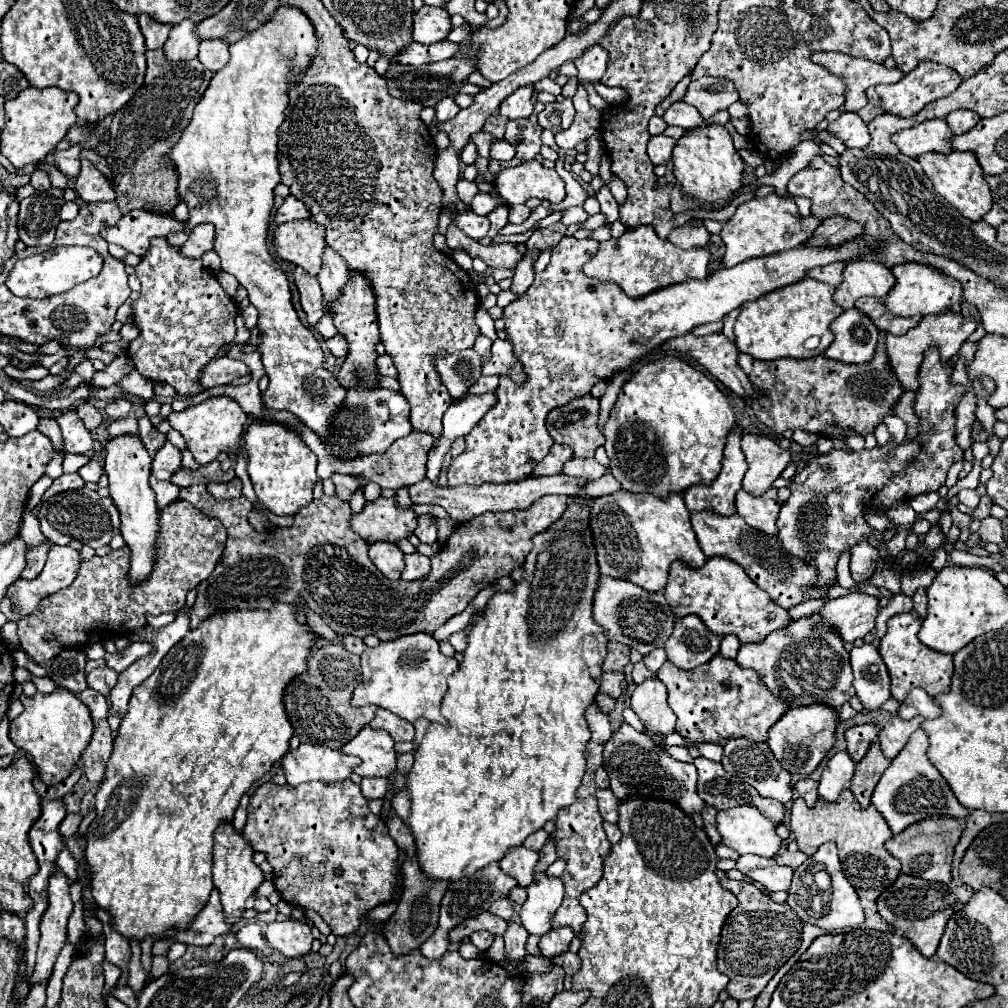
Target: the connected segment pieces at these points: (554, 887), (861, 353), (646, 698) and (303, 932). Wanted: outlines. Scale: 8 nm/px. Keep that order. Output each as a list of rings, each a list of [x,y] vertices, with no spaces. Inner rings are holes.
[[[536,874],[534,882],[526,888],[526,892],[528,898],[520,910],[522,926],[528,930],[528,934],[544,936],[546,932],[550,932],[550,920],[562,904],[564,884],[560,878]]]
[[[858,308],[844,310],[830,326],[834,342],[824,352],[828,358],[844,364],[864,364],[874,356],[878,342],[876,324]]]
[[[648,678],[636,686],[636,690],[630,696],[630,708],[648,728],[650,738],[658,740],[658,732],[662,732],[664,736],[674,732],[676,714],[668,706],[666,686],[658,678]]]
[[[270,922],[266,928],[266,938],[274,950],[284,954],[286,958],[300,958],[310,952],[312,932],[302,922]]]

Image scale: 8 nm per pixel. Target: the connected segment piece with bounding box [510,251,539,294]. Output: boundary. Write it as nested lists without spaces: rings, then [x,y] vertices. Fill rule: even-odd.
[[[533,251],[530,255],[524,255],[522,260],[517,264],[512,278],[512,286],[510,287],[510,290],[514,294],[525,293],[530,285],[532,285],[535,278],[533,265],[538,256],[539,253]]]

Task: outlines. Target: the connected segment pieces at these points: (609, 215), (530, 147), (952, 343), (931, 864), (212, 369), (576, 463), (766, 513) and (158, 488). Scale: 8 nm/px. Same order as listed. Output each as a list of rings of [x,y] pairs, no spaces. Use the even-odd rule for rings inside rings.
[[[602,186],[602,190],[596,194],[596,200],[600,202],[600,212],[606,218],[606,226],[612,226],[612,222],[618,220],[618,204],[616,204],[614,196],[610,194],[608,186]]]
[[[522,118],[522,120],[506,122],[504,138],[516,148],[516,158],[528,162],[528,160],[534,160],[534,156],[540,152],[540,146],[542,146],[540,134],[542,134],[542,128],[538,124],[532,124],[528,118]]]
[[[946,310],[944,314],[930,314],[924,316],[916,328],[906,332],[904,336],[886,336],[886,350],[890,358],[890,366],[898,380],[902,382],[904,390],[916,390],[918,388],[918,368],[924,360],[926,348],[934,348],[938,344],[938,352],[942,352],[942,360],[950,360],[952,356],[958,354],[962,342],[976,330],[976,320],[972,316],[962,316],[952,310]]]
[[[930,816],[926,820],[910,824],[910,828],[902,830],[900,834],[894,834],[890,840],[886,840],[884,848],[902,862],[902,874],[948,884],[952,880],[950,868],[952,868],[954,848],[962,836],[964,826],[966,826],[966,818]]]
[[[230,356],[214,358],[206,368],[202,368],[202,388],[214,388],[222,384],[230,384],[234,378],[246,376],[248,366],[242,360],[234,360]]]
[[[570,458],[564,466],[562,466],[562,474],[568,476],[582,476],[582,478],[590,478],[590,480],[598,480],[602,474],[606,472],[606,468],[602,464],[598,464],[594,458]]]
[[[770,488],[762,496],[752,496],[752,494],[740,490],[736,494],[736,508],[748,526],[752,526],[764,534],[778,532],[776,520],[778,520],[778,512],[782,508],[782,500],[778,502],[776,488]]]
[[[154,476],[150,478],[150,486],[152,486],[154,494],[156,494],[158,508],[164,508],[164,506],[168,506],[170,502],[178,500],[178,492],[180,492],[178,486],[174,486],[174,484],[170,484],[170,482],[162,482],[162,480],[154,478]]]

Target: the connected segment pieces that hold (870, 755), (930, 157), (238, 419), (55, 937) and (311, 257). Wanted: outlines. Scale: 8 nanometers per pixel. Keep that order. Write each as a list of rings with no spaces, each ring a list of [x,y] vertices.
[[[874,742],[870,746],[870,750],[866,752],[866,756],[856,764],[856,772],[854,772],[854,778],[852,778],[852,786],[850,790],[854,792],[856,800],[866,808],[870,806],[870,798],[872,798],[872,792],[882,776],[882,772],[890,766],[892,760],[888,760],[882,750],[880,750],[880,744]]]
[[[952,152],[952,154],[922,154],[918,158],[920,166],[924,168],[924,174],[930,178],[934,190],[942,194],[962,216],[968,220],[982,220],[984,214],[992,208],[992,196],[990,188],[984,180],[984,172],[974,156],[974,152]]]
[[[214,396],[214,398],[208,398],[200,404],[188,406],[182,412],[170,412],[168,422],[172,424],[174,430],[178,430],[184,436],[188,450],[194,454],[194,460],[198,464],[208,464],[208,462],[216,460],[218,454],[222,454],[222,452],[236,452],[238,450],[240,434],[246,424],[246,414],[234,398]]]
[[[56,870],[48,886],[48,910],[40,922],[40,944],[30,984],[46,982],[50,978],[58,952],[66,944],[66,924],[70,914],[72,914],[70,884],[66,876],[60,870]]]
[[[294,220],[274,230],[274,246],[278,258],[302,266],[310,276],[318,276],[322,268],[322,252],[326,248],[324,230],[312,220]]]

